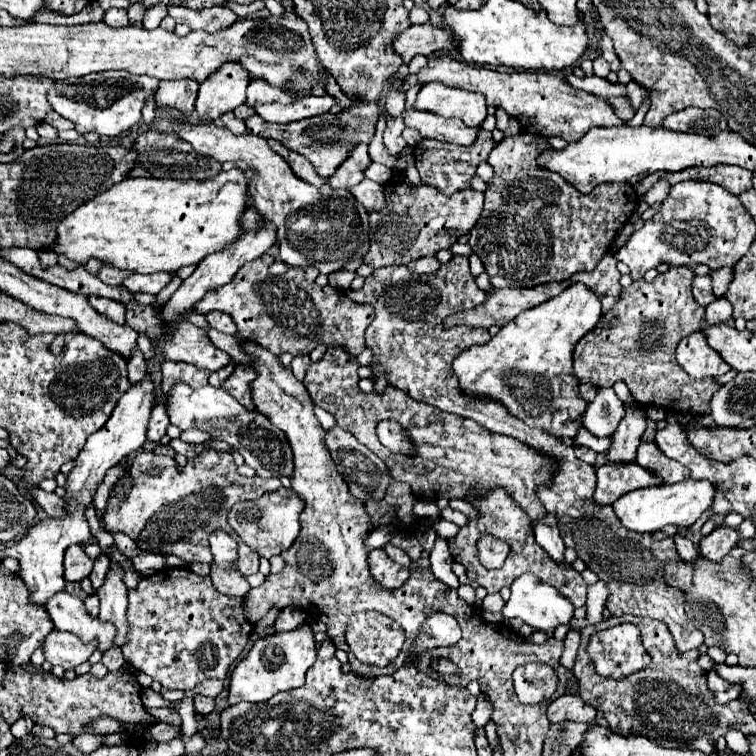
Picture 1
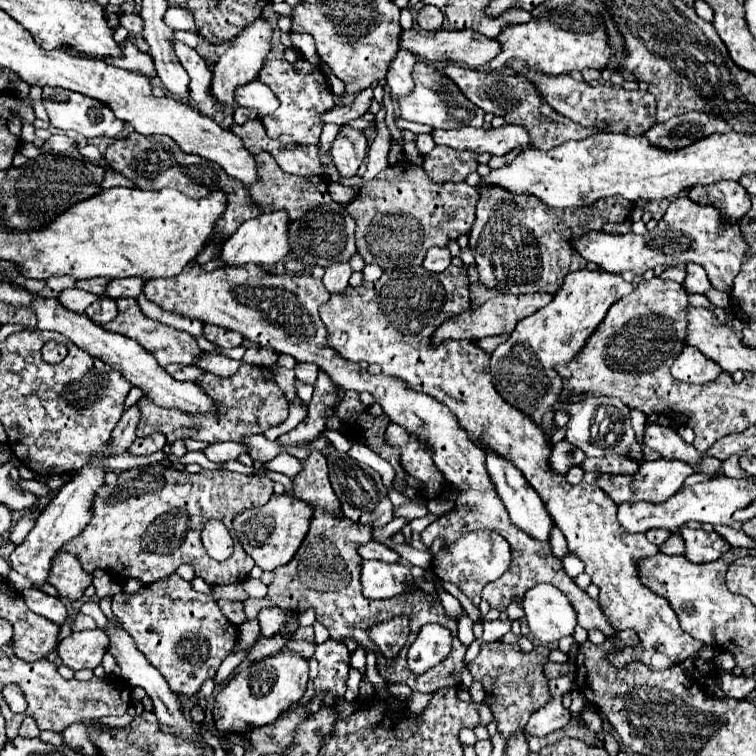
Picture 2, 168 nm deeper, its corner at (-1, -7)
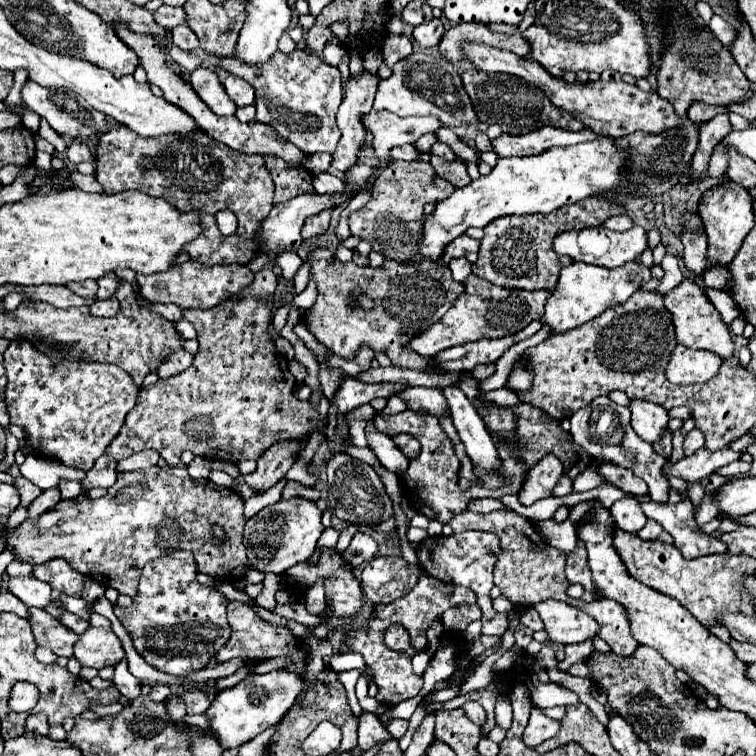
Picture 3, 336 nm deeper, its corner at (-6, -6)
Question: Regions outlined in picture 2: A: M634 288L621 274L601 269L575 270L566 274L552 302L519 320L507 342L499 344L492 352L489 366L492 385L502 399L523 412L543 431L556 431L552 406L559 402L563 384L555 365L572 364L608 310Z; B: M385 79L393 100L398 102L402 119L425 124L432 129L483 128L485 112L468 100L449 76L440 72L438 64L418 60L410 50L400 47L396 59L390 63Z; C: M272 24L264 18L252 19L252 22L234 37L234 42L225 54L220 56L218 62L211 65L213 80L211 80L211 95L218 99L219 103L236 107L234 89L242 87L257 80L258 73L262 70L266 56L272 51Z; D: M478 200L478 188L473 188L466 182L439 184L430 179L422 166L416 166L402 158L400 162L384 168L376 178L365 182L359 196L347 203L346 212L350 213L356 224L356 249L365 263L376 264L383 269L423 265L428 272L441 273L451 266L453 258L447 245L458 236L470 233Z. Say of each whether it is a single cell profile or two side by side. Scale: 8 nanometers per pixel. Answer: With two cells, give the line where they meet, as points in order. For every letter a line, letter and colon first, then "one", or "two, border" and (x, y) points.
A: one
B: two, border (417, 59), (413, 64), (411, 72), (413, 86), (406, 95), (403, 95), (397, 101)
C: one
D: two, border (446, 247), (433, 245), (425, 253), (422, 260), (423, 264)

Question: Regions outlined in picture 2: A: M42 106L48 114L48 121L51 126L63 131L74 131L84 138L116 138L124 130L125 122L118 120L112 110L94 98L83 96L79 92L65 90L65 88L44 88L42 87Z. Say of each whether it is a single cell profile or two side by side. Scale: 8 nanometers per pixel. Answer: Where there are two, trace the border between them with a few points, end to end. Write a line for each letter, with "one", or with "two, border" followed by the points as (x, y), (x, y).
A: one

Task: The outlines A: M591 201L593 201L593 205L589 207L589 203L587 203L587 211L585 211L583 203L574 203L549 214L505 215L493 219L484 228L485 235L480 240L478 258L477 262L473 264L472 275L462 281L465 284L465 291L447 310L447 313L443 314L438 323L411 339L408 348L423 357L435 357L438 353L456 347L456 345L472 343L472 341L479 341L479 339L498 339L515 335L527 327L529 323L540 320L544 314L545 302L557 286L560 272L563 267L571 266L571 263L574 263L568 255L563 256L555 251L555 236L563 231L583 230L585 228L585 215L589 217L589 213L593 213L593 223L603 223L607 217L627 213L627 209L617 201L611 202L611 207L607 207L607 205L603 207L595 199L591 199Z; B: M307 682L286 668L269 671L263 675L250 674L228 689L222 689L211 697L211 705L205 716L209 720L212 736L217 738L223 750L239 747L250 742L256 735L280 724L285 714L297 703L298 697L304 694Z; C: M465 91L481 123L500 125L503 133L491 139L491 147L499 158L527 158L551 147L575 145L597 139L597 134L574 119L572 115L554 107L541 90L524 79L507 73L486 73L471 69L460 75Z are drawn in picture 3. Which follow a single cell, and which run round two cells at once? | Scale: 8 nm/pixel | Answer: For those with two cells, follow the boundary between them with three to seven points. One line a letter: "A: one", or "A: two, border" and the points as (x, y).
A: two, border (472, 274), (476, 274), (500, 286), (527, 290), (546, 289), (550, 292)
B: one
C: two, border (585, 128), (572, 131), (552, 124), (544, 124), (520, 134), (503, 133)

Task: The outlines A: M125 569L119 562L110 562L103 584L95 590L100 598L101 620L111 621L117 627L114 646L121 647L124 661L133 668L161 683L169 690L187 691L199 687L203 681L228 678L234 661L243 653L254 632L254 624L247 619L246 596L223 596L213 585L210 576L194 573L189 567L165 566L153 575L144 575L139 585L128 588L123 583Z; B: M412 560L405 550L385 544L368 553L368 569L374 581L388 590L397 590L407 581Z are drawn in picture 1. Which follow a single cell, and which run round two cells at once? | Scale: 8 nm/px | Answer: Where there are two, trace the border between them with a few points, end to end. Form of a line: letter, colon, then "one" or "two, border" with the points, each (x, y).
A: two, border (128, 588), (125, 612), (127, 635), (121, 646)
B: two, border (384, 548), (383, 550), (394, 561), (407, 567)

